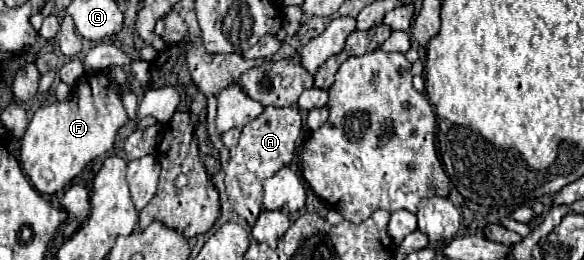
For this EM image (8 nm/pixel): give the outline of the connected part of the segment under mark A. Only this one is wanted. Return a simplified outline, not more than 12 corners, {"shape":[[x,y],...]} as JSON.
{"shape":[[266,107],[226,167],[232,209],[252,227],[264,179],[286,167],[298,107]]}

